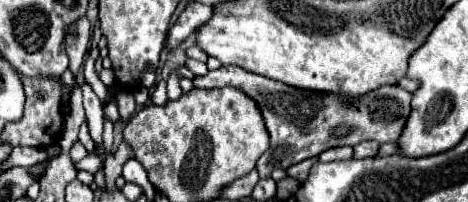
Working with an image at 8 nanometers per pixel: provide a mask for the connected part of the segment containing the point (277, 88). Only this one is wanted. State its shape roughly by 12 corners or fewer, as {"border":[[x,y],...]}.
{"border":[[240,66],[196,76],[258,104],[260,178],[334,146],[396,142],[412,94],[384,86],[350,106]]}

